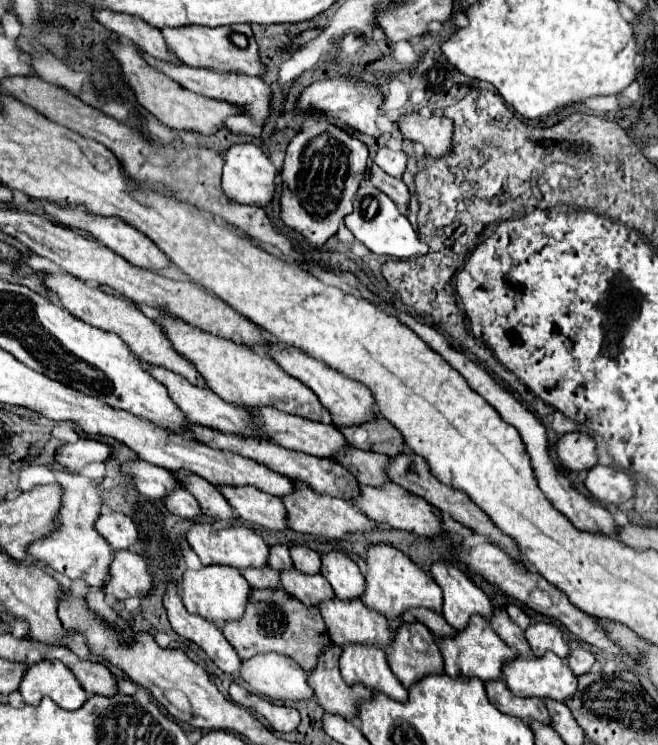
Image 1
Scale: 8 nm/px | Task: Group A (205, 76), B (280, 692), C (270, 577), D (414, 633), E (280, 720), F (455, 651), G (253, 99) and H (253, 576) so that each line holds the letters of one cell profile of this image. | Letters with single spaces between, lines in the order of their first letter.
A G
B
C H
D
E
F

